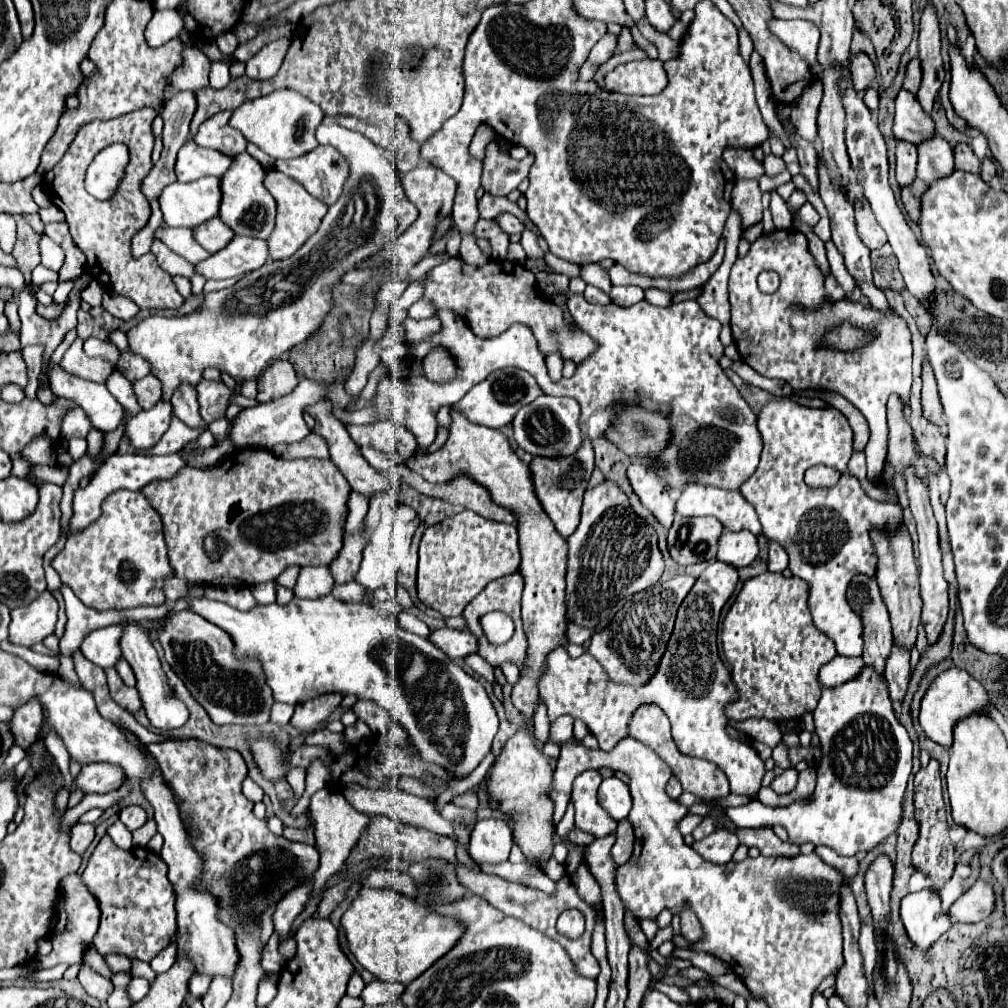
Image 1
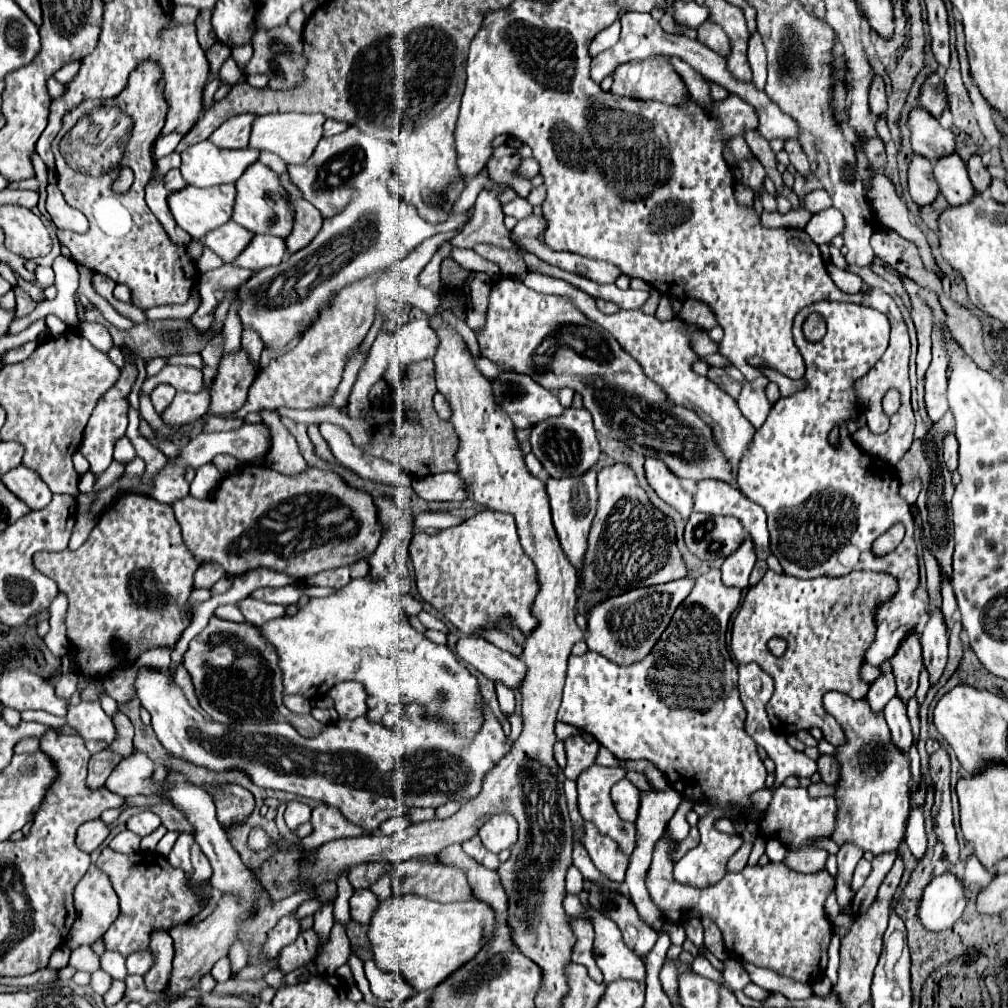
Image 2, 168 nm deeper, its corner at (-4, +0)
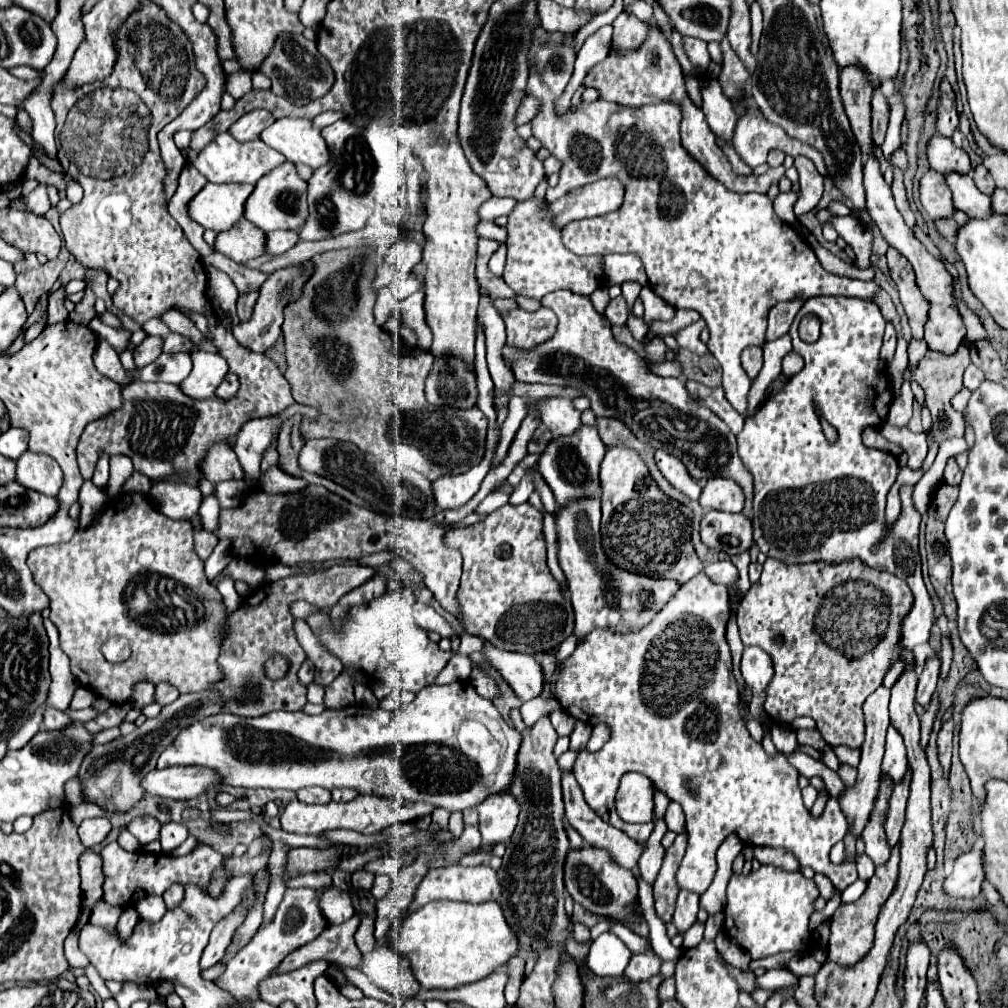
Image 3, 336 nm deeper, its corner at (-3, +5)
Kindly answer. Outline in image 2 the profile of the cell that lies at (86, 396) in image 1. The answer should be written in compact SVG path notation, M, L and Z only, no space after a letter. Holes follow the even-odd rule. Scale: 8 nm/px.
M122 437L122 439L116 443L116 449L114 449L114 459L126 465L126 463L130 463L134 457L136 457L136 451L134 451L134 447L132 447L130 439L128 439L128 437Z

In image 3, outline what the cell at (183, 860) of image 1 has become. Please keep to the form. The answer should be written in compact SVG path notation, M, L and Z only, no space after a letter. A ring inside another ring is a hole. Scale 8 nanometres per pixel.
M189 836L189 838L187 838L187 840L185 840L181 846L177 846L177 848L175 848L171 854L173 854L173 856L191 854L191 852L197 848L197 844L199 844L199 842L197 842L197 838L195 838L195 836Z

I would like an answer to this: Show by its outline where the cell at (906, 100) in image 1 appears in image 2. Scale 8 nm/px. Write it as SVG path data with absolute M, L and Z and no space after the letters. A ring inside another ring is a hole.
M922 107L912 109L910 131L912 131L912 149L916 155L924 155L926 159L932 161L956 153L956 141L952 131L942 129L938 119L934 119Z

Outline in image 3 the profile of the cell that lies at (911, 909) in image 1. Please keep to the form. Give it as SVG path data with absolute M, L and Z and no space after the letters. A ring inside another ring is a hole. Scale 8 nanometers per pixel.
M979 837L973 848L955 860L955 870L943 882L943 894L949 898L975 898L981 892L984 840Z

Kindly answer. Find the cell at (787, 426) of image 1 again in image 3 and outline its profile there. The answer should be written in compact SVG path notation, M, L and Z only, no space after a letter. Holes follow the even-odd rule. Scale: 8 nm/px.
M845 296L809 298L797 312L789 330L793 338L793 350L803 356L805 368L799 374L791 376L781 392L767 398L759 412L745 422L745 428L737 434L737 444L745 468L753 474L753 540L761 548L761 552L767 558L775 558L779 562L795 566L809 562L839 564L851 558L857 558L867 566L901 566L901 580L905 580L913 592L913 608L901 622L901 636L897 648L911 650L913 646L929 640L933 620L933 604L921 576L921 558L917 550L921 514L913 508L911 502L913 488L903 486L899 490L903 504L901 516L885 538L883 546L877 552L871 550L885 532L885 498L895 482L895 476L899 474L899 464L895 456L877 448L867 448L861 442L861 430L867 426L881 426L893 400L889 376L877 370L883 330L885 318L879 306L869 300ZM805 314L815 314L821 320L821 336L813 344L807 344L797 336L797 324ZM821 418L825 418L829 424L839 424L839 442L829 444L825 440L821 430Z

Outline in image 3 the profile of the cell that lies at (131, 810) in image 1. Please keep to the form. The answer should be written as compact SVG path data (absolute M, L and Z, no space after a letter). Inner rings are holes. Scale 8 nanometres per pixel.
M137 816L135 820L129 822L127 830L145 846L145 844L149 844L149 842L153 842L153 840L159 838L161 824L153 816Z

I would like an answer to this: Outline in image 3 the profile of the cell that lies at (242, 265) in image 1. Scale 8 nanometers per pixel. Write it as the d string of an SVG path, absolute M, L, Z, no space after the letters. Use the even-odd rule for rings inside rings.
M289 230L269 232L265 236L265 254L283 254L291 246L295 246L297 242L299 242L299 234L297 232L289 232Z

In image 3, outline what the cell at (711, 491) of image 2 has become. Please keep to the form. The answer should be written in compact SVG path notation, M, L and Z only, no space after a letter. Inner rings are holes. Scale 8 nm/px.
M711 478L707 480L699 504L703 510L721 510L721 512L741 512L745 496L739 484L731 478Z

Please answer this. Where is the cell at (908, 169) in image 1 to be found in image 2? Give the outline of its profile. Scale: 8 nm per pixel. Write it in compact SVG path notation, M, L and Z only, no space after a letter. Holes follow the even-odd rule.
M914 155L910 169L908 169L908 191L910 197L920 205L926 207L936 201L940 195L940 187L932 175L932 163L922 155Z

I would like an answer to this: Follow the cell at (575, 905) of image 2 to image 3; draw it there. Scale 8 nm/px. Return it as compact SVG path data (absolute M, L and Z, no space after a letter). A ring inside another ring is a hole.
M611 922L611 932L615 932L615 934L629 946L629 950L635 952L635 954L641 954L641 952L651 950L649 938L643 938L643 936L639 936L639 934L635 934L635 932L629 930L627 926L623 926L621 922Z

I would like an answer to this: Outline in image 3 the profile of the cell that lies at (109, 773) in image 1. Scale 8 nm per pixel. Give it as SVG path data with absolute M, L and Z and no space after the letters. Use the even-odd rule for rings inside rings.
M169 766L163 770L151 770L143 780L141 788L145 794L169 798L169 800L191 800L201 796L211 784L219 784L221 778L201 766Z

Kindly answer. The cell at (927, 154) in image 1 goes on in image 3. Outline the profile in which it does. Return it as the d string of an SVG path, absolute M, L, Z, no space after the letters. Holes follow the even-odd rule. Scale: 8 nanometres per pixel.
M949 172L945 182L953 192L953 204L957 210L963 210L969 218L987 218L987 214L991 214L989 196L977 190L969 174Z

